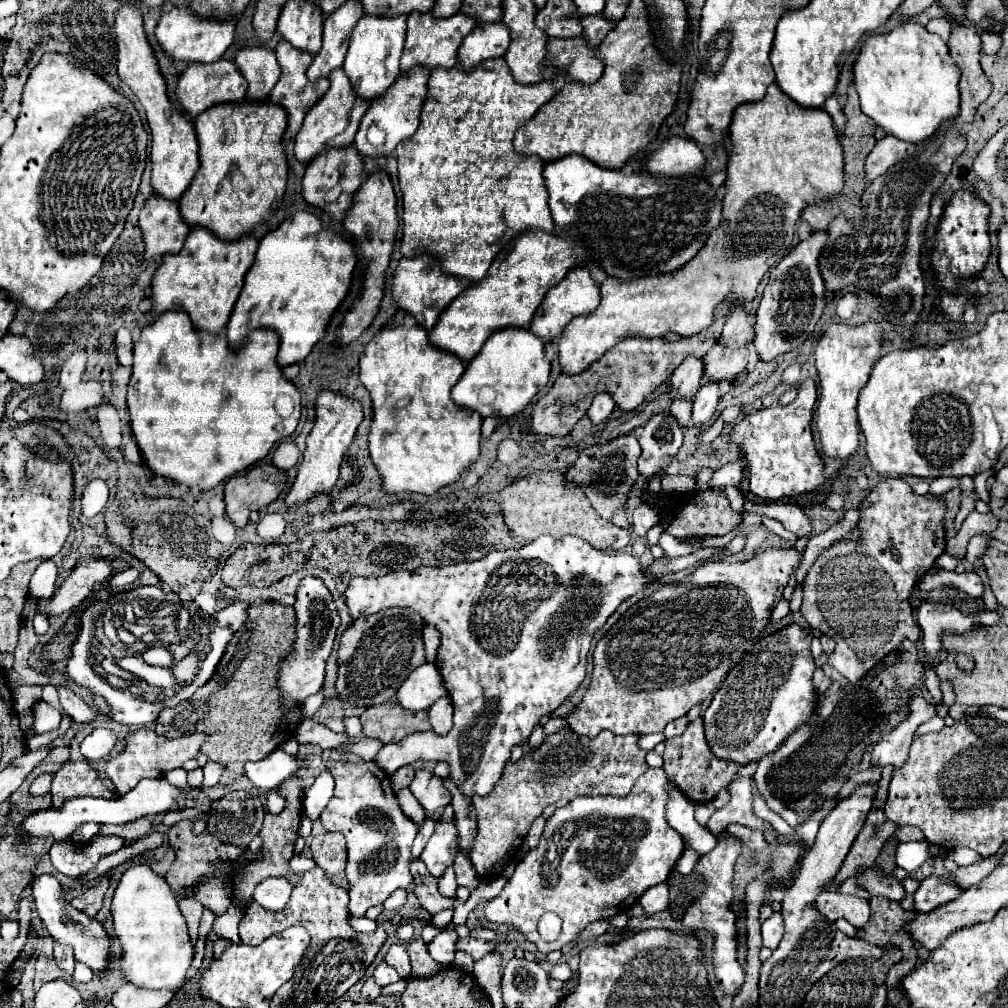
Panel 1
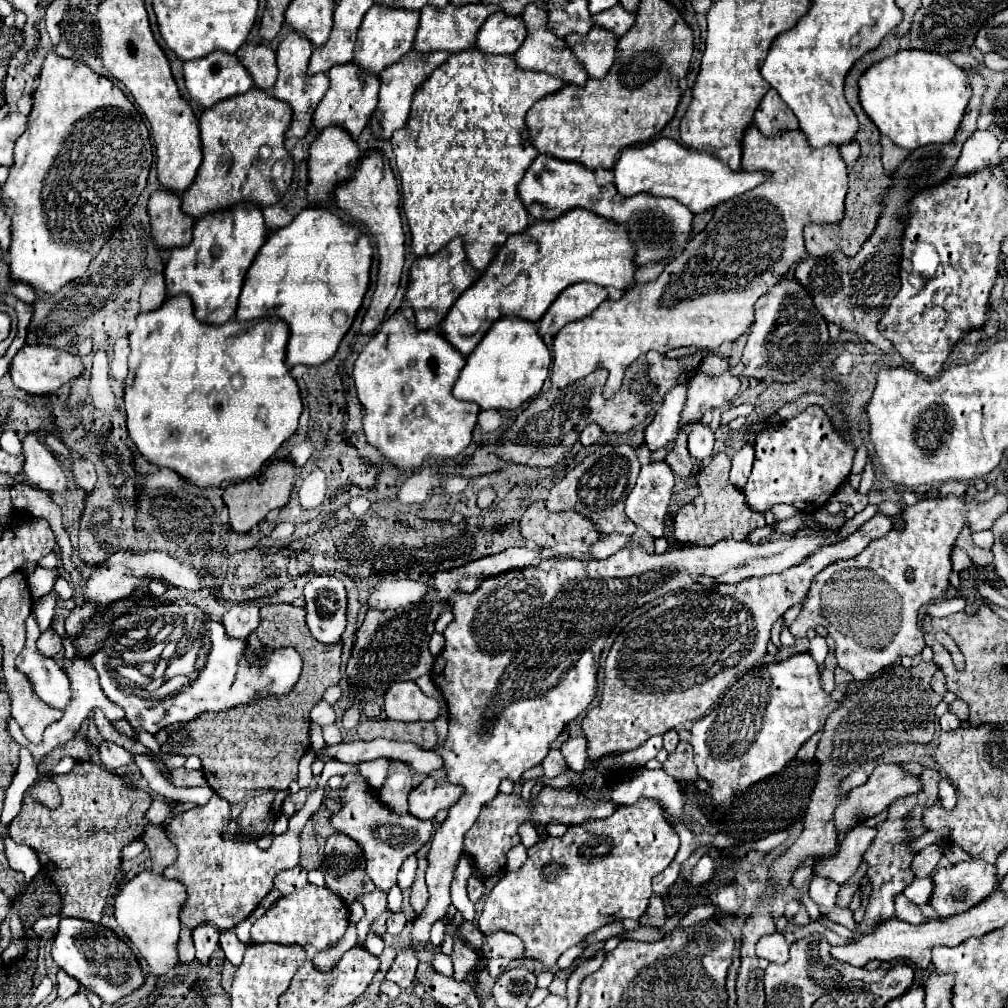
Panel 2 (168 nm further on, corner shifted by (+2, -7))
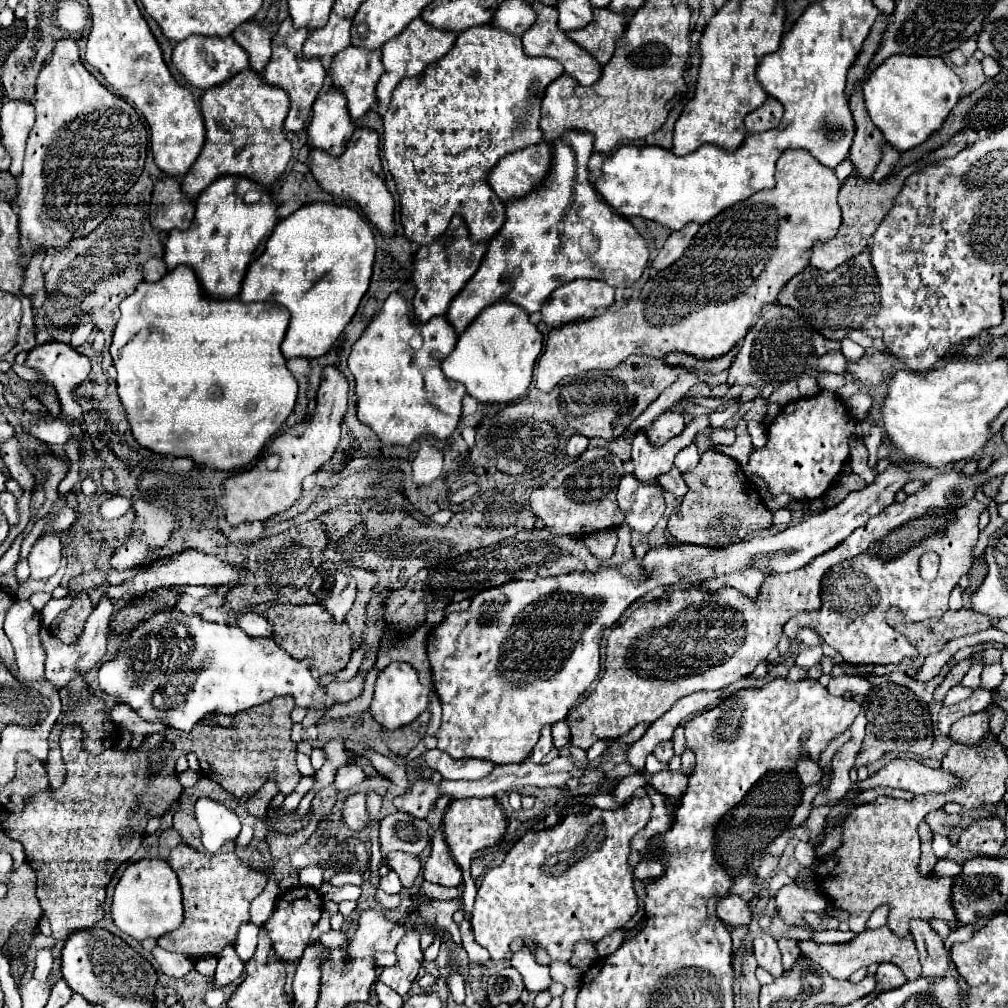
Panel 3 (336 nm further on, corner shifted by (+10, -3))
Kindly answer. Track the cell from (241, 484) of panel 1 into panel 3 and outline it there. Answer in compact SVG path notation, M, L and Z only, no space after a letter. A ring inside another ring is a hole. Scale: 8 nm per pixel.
M327 366L321 376L321 386L317 392L315 410L303 422L285 430L273 438L267 446L273 446L273 454L279 456L279 466L267 470L265 458L261 458L253 468L237 472L225 480L225 510L227 522L239 526L243 522L265 522L267 518L289 510L301 496L301 482L305 476L317 472L335 452L341 434L341 422L347 412L347 392L349 380L335 366Z

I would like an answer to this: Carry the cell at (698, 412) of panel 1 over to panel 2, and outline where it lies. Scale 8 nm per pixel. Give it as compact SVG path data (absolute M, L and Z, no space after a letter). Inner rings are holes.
M693 422L689 426L689 454L697 464L713 454L713 430L703 422Z

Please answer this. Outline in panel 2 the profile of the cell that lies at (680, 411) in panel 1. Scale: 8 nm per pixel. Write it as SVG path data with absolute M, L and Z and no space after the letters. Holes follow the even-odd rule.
M681 428L677 432L677 438L673 442L673 446L667 450L667 456L665 456L665 462L673 468L673 472L681 478L687 478L693 470L693 460L689 456L689 450L687 450L687 428Z

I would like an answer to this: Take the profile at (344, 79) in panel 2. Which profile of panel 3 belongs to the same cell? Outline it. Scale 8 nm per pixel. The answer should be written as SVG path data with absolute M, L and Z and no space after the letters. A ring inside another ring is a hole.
M349 46L339 52L331 62L333 86L341 88L347 96L347 108L353 120L361 118L375 98L375 86L383 74L381 50L363 50Z

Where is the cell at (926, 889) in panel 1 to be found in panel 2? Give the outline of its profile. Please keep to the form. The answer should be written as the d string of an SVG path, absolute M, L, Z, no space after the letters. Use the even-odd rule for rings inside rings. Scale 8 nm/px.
M977 860L959 862L959 864L949 866L949 868L939 868L931 878L933 878L933 892L931 892L931 898L929 898L927 904L939 916L955 916L959 912L969 910L979 900L987 898L993 892L993 888L997 886L997 882L995 882L995 866L983 864L983 862L977 862Z

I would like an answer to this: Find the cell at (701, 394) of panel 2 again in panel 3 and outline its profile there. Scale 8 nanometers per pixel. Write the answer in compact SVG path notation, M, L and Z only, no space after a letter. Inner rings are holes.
M665 412L653 422L653 426L645 434L651 444L663 446L669 438L679 436L683 432L683 428L685 428L685 422L683 422L681 412Z

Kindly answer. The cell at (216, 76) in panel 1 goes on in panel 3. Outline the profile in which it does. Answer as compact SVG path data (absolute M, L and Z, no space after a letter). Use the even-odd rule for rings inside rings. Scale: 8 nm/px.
M187 36L187 40L181 40L173 50L173 64L177 70L185 76L189 84L195 88L207 90L211 86L217 86L231 76L239 74L249 66L247 52L233 40L233 36L217 38L217 36Z

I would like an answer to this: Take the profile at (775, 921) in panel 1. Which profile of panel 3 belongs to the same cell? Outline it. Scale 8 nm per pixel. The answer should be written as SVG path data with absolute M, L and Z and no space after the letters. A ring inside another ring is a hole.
M759 934L753 940L753 956L757 964L767 970L771 976L781 976L783 966L781 966L781 952L777 948L777 940L771 938L769 934Z

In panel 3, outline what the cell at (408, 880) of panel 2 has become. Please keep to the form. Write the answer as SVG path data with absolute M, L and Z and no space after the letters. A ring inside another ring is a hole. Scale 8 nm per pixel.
M391 870L387 876L383 876L383 878L379 880L379 890L387 892L387 894L399 894L399 892L403 890L403 886L401 886L401 882L399 882L399 876Z

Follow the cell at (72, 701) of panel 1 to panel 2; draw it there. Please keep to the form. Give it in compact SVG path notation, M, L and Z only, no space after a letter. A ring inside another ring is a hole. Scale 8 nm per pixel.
M33 616L27 618L27 642L23 652L17 656L17 668L25 672L25 676L33 682L37 696L57 710L67 710L71 704L71 688L69 680L63 674L63 668L53 660L43 656L35 642L39 638L39 626Z

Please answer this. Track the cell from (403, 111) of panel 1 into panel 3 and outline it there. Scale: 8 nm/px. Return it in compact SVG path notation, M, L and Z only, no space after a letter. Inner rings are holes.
M415 18L399 36L387 40L387 44L383 44L385 74L381 76L381 80L379 80L379 84L377 84L377 100L389 102L393 88L395 88L403 78L417 76L417 74L423 72L431 62L443 58L443 56L451 50L451 46L455 44L455 38L457 38L455 32L431 28L427 22Z

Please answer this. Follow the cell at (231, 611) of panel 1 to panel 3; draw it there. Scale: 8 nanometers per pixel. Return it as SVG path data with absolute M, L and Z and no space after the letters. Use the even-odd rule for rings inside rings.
M245 612L245 614L237 614L235 616L237 626L243 628L247 634L253 636L265 636L265 638L273 638L273 628L269 624L267 618L255 614L255 612Z

